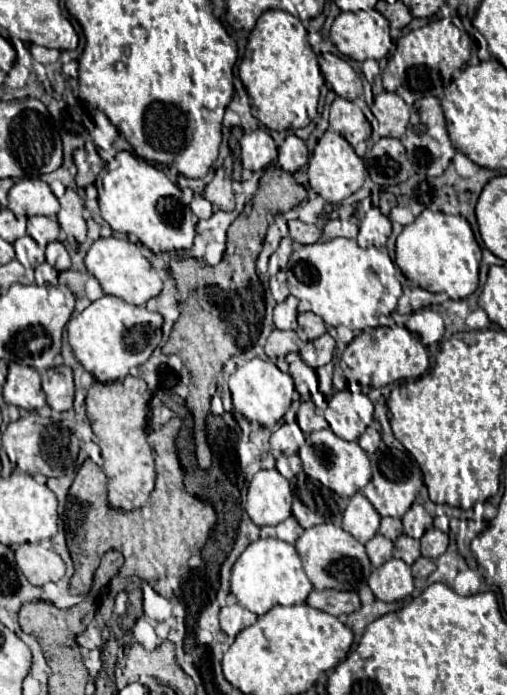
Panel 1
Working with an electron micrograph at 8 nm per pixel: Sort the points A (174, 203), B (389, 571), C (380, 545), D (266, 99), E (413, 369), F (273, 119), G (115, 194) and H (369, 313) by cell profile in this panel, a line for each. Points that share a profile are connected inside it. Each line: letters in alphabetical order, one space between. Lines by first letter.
A G
B
C
D F
E
H

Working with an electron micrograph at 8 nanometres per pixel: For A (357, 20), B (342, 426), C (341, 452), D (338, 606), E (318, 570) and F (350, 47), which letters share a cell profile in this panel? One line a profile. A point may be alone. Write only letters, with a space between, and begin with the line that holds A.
A F
B
C
D
E

